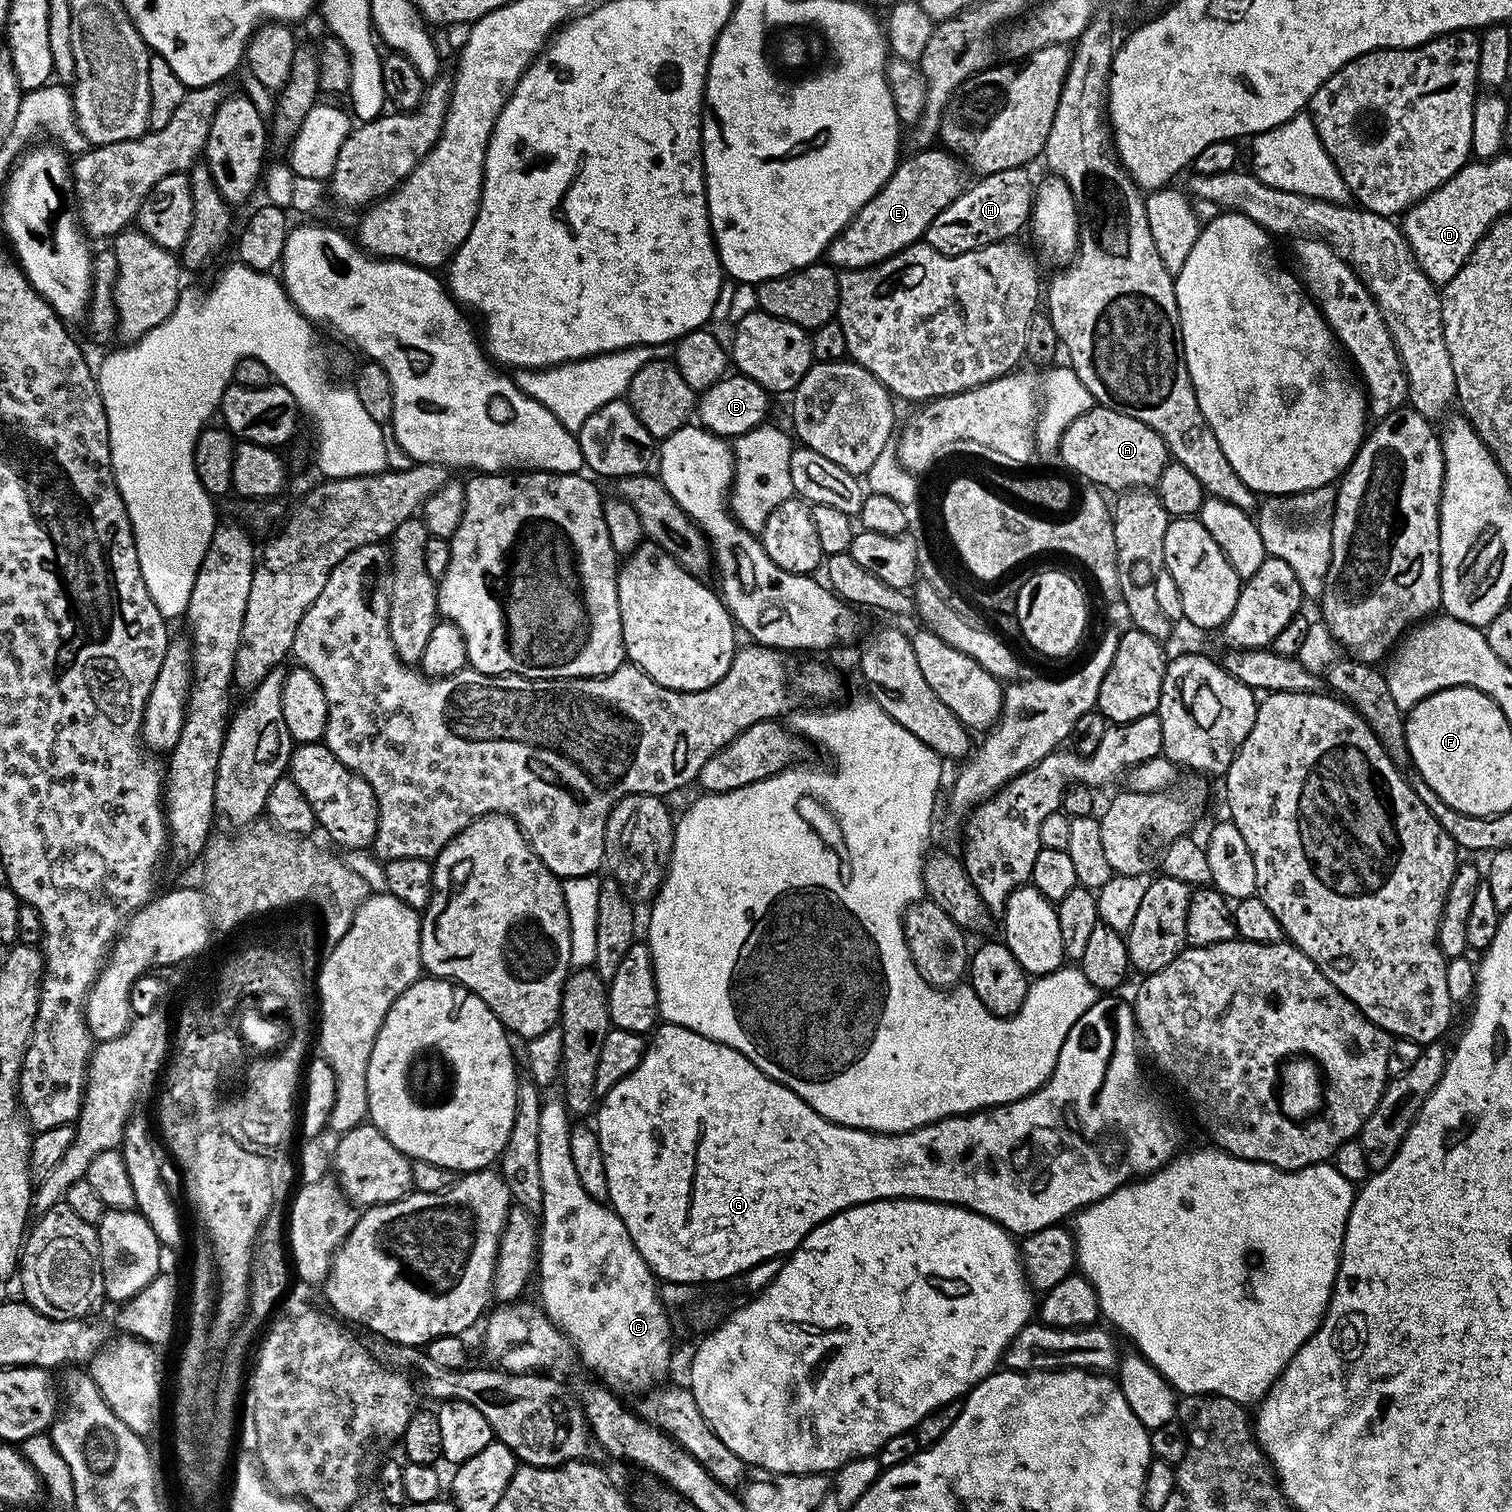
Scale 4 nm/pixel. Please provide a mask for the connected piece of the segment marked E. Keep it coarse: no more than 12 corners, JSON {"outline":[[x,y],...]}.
{"outline":[[901,159],[828,245],[840,270],[917,243],[960,195],[961,161]]}

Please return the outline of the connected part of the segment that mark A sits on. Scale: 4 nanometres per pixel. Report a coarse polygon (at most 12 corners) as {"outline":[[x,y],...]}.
{"outline":[[1092,406],[1060,460],[1101,489],[1148,490],[1170,463],[1146,422]]}

